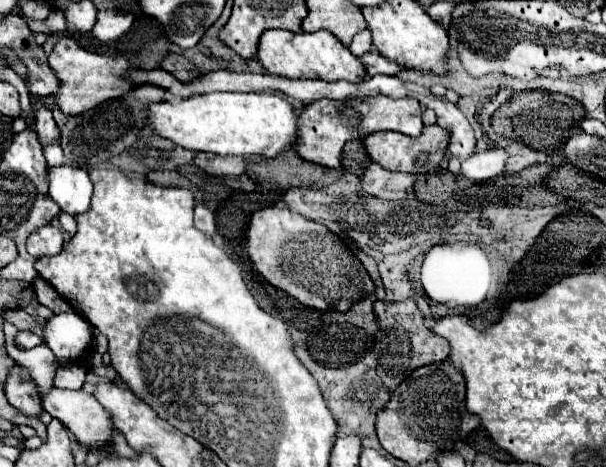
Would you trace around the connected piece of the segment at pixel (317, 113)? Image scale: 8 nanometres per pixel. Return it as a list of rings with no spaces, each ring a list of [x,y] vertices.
[[[322,98],[304,108],[298,118],[298,134],[302,134],[302,142],[298,142],[296,152],[314,164],[322,164],[328,168],[340,168],[342,164],[342,148],[346,142],[356,138],[366,138],[372,132],[396,130],[406,136],[422,134],[422,110],[418,100],[414,98],[348,98],[348,100],[330,100]]]

